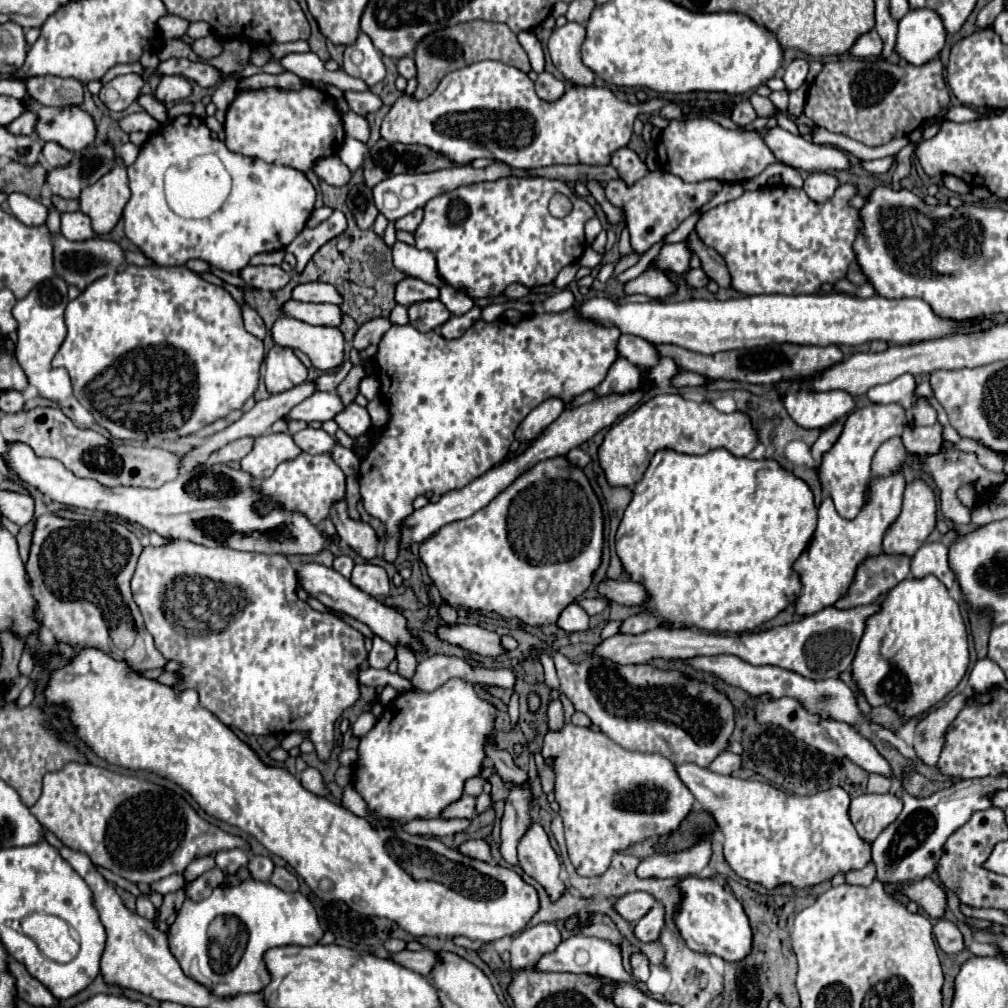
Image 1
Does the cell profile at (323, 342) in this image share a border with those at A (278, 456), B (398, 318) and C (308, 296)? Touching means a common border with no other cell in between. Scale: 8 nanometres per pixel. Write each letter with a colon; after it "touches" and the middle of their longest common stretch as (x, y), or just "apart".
A: apart
B: apart
C: apart

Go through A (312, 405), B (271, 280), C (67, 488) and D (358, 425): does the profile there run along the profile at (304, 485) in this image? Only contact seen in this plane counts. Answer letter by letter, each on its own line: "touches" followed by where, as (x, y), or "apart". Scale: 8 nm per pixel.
A: apart
B: apart
C: touches (282, 509)
D: apart

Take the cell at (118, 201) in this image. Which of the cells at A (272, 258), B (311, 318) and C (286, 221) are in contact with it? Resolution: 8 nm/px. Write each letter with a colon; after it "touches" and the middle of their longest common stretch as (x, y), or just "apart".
A: apart
B: apart
C: touches (130, 192)

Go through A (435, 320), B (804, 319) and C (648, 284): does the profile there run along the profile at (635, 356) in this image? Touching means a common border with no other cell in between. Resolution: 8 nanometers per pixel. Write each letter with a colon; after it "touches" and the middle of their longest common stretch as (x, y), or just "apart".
A: apart
B: touches (640, 337)
C: apart

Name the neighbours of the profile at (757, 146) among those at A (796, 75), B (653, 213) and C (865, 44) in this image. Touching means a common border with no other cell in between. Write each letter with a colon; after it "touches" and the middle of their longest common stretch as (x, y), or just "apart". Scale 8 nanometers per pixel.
A: apart
B: touches (689, 182)
C: apart

